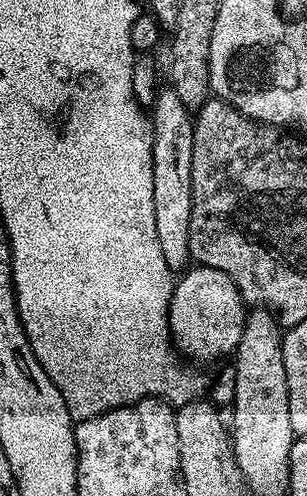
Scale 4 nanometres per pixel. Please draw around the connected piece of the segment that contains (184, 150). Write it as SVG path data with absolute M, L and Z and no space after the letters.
M167 86L156 95L154 103L151 104L149 119L151 121L151 149L153 150L153 218L157 218L157 242L161 242L161 254L165 254L165 262L170 266L172 273L179 274L192 263L191 251L189 250L189 218L193 210L193 194L191 193L191 159L193 158L193 130L195 129L193 112L181 102L181 98L177 98L175 91Z

